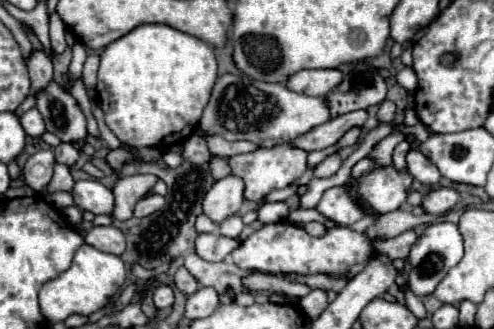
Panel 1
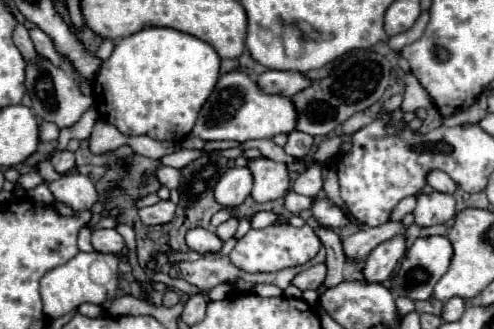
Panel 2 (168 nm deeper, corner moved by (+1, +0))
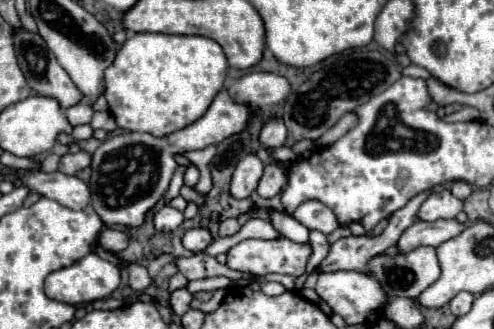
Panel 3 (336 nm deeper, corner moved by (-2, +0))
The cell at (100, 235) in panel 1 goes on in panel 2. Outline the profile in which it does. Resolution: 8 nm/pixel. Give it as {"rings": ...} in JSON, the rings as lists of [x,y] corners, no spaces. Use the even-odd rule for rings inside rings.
{"rings":[[[99,228],[91,236],[91,244],[97,252],[123,252],[125,242],[115,228]]]}

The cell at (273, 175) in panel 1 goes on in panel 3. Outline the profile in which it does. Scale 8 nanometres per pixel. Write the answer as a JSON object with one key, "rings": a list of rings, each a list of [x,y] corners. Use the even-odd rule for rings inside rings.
{"rings":[[[272,162],[272,164],[268,164],[268,166],[264,168],[264,174],[262,174],[262,178],[260,178],[260,184],[258,184],[258,190],[256,190],[256,192],[258,192],[262,198],[274,198],[276,194],[282,192],[286,180],[288,180],[288,178],[286,178],[286,172],[284,172],[276,162]]]}

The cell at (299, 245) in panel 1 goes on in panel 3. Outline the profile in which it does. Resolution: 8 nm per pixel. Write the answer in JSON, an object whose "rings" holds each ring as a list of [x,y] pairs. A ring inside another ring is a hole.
{"rings":[[[276,238],[276,240],[242,240],[236,246],[232,246],[226,256],[226,266],[238,272],[246,272],[252,276],[264,276],[264,274],[290,274],[290,276],[302,276],[306,272],[306,262],[312,254],[310,244],[296,244],[288,238]]]}

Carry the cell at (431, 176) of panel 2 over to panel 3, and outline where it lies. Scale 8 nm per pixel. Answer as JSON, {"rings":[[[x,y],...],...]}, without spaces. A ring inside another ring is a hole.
{"rings":[[[454,182],[452,188],[450,188],[450,192],[452,192],[456,198],[466,200],[466,198],[472,194],[472,186],[470,186],[468,182]]]}

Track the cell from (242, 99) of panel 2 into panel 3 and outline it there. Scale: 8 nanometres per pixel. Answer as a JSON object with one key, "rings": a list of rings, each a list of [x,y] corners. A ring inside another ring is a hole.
{"rings":[[[222,90],[216,94],[214,102],[202,118],[168,136],[156,138],[146,132],[122,132],[106,138],[92,154],[90,204],[94,206],[104,224],[122,224],[130,228],[142,226],[146,214],[156,206],[156,202],[170,186],[170,180],[176,170],[172,168],[174,156],[192,150],[202,150],[210,144],[220,144],[224,138],[236,134],[236,130],[244,130],[248,114],[250,110],[246,106],[236,106],[236,102],[228,98],[228,92]]]}

